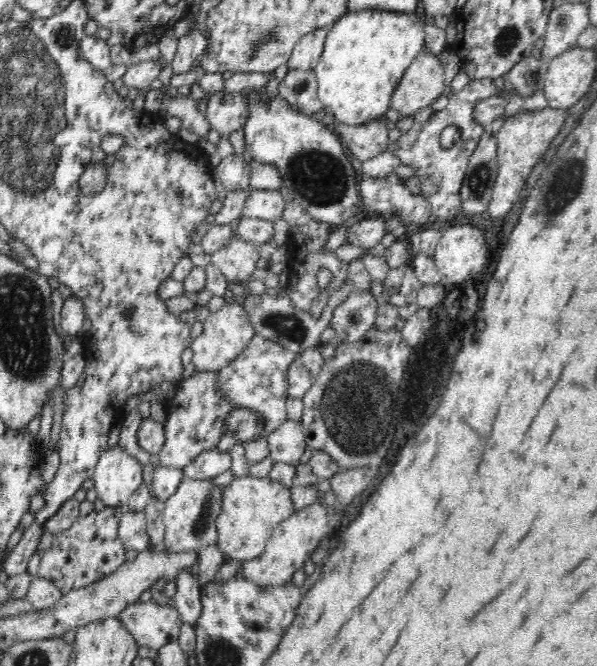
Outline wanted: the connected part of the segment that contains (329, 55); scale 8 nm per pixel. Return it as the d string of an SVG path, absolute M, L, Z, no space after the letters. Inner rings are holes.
M366 9L348 11L328 28L321 60L312 72L318 84L317 98L323 109L334 115L336 123L360 126L386 116L392 93L424 50L425 20L420 13Z

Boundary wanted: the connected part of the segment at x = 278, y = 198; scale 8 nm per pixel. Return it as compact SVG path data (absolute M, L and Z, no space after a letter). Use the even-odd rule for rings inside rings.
M249 189L241 216L274 221L284 212L282 194L276 190Z

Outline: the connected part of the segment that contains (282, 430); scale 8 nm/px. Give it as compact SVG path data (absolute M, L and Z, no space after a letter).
M288 419L266 437L269 457L273 461L294 466L299 463L300 456L304 454L307 446L304 429L300 422Z

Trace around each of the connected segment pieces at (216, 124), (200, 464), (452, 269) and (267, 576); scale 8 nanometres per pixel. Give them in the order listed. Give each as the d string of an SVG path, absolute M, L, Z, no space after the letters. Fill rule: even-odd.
M219 91L210 95L204 114L210 127L219 132L218 154L224 159L234 152L229 135L245 127L249 116L249 104L240 93Z
M219 449L204 451L182 469L184 477L193 479L212 479L231 467L230 453Z
M462 224L442 230L433 259L442 275L441 283L451 285L482 272L486 256L488 248L482 230Z
M317 500L314 504L295 511L289 518L280 522L279 526L276 526L262 555L244 561L238 573L261 588L271 589L286 586L291 582L292 574L303 568L306 560L311 558L322 538L331 536L336 524L343 516L341 508L341 505L328 506Z

